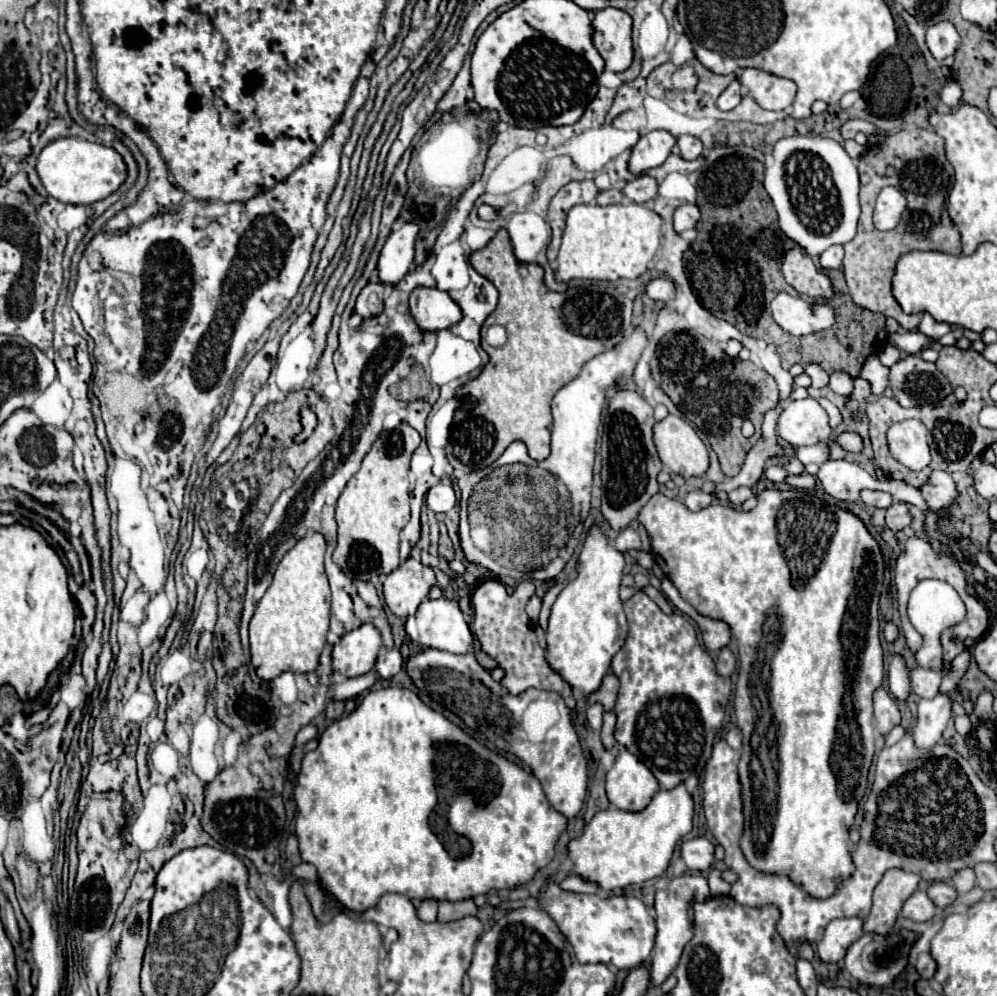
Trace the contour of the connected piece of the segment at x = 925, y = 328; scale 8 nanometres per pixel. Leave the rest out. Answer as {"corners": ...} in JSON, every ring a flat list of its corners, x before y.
{"corners":[[927,312,921,314,921,322,919,322,919,332,925,334,927,338,931,338,931,342,939,342,941,336,945,336,947,332,951,330,949,324,943,324,943,322,937,322,933,320,933,316,929,316]]}

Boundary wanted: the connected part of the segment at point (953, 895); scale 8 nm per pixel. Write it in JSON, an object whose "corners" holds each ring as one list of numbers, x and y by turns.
{"corners":[[933,882,927,888,927,894,935,902,937,908,947,908,949,904,953,904,959,898,959,892,951,884,947,884,947,882]]}

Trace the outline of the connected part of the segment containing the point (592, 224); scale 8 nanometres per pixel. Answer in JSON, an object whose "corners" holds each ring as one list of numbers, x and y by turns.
{"corners":[[585,204,573,206,567,212,567,226,563,232,563,244,557,256,559,268,555,272,557,282,583,280,619,280,639,278,647,272,647,264,653,260,661,240,661,218,643,204]]}

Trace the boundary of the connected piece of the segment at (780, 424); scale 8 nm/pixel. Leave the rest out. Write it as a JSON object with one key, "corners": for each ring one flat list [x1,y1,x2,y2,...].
{"corners":[[815,398,791,402,777,420,777,434,793,446,813,446,831,436,829,416]]}

